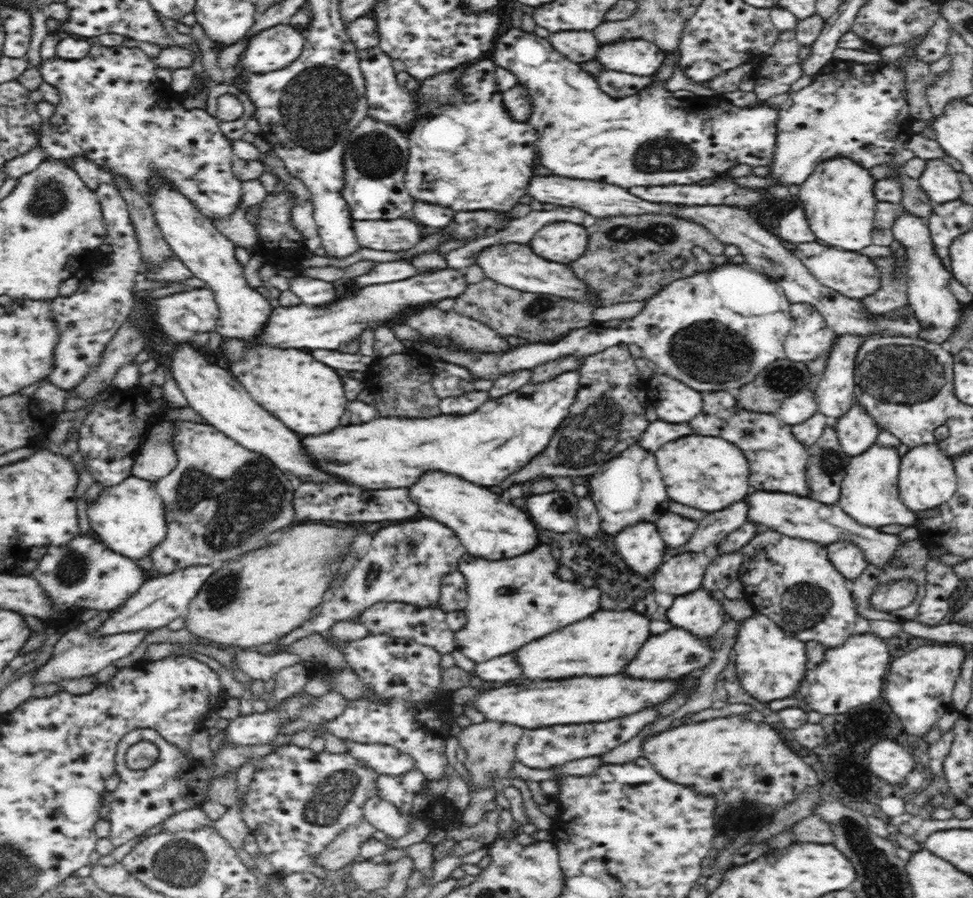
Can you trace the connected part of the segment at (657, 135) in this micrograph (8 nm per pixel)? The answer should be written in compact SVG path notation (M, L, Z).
M512 28L502 30L494 40L492 61L509 70L519 84L526 88L532 102L528 124L538 130L536 162L550 168L552 174L579 180L598 180L622 188L634 186L692 185L706 179L715 179L735 166L770 167L777 148L779 107L757 105L738 107L723 96L701 98L674 98L664 84L674 74L674 55L668 53L662 66L653 74L653 81L639 93L626 98L612 98L600 88L597 78L586 72L560 52L556 52L546 38Z

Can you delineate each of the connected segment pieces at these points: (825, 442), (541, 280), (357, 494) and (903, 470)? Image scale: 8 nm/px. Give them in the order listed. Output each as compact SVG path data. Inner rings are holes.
M830 423L824 428L822 436L807 450L809 458L806 477L811 488L809 497L824 504L837 504L848 457Z
M498 244L498 246L490 246L490 248L482 249L475 256L475 264L480 266L486 275L490 278L508 286L532 294L552 294L568 300L588 299L591 301L596 296L591 296L589 288L581 280L576 278L574 271L569 265L561 262L552 262L534 254L530 246L522 246L522 244Z
M302 482L295 488L294 512L298 520L338 520L338 522L382 522L382 520L404 520L412 518L418 512L418 506L414 506L408 498L406 488L388 488L388 490L362 490L358 486L348 484L314 484L314 482Z
M924 444L909 449L901 458L897 485L900 500L911 512L932 510L948 502L956 492L957 474L953 467L953 459L946 456L937 444Z

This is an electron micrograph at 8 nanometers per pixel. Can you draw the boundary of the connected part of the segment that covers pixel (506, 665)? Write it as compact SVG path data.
M510 653L476 664L473 674L478 682L504 683L506 680L520 678L523 674L523 669L518 665L516 656Z

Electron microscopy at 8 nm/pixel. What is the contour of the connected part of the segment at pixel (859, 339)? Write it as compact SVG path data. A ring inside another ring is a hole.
M836 335L833 339L833 345L829 352L826 367L820 375L818 388L815 390L815 399L818 410L835 421L850 410L850 406L854 403L854 366L856 366L856 352L860 348L860 344L869 336L862 335Z

